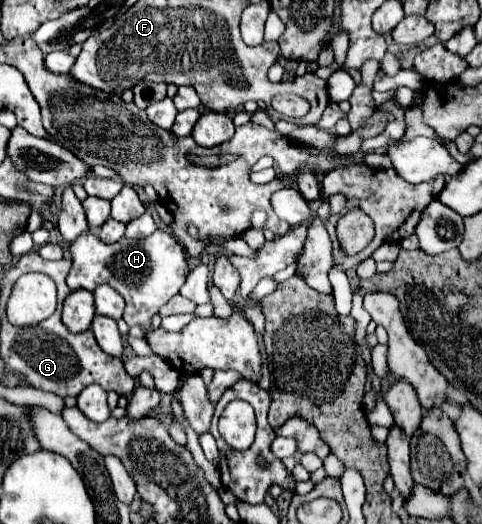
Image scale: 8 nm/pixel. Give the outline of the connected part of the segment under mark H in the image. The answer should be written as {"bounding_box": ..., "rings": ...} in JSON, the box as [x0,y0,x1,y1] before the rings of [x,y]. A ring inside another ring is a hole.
{"bounding_box":[68,229,188,325],"rings":[[[156,229],[146,239],[120,239],[112,245],[100,241],[98,235],[92,231],[84,231],[70,243],[70,259],[72,269],[68,273],[68,287],[70,289],[88,289],[94,291],[100,283],[110,283],[124,301],[124,319],[132,325],[148,325],[150,317],[168,303],[174,295],[178,295],[180,287],[188,275],[188,261],[180,241],[166,231]]]}

